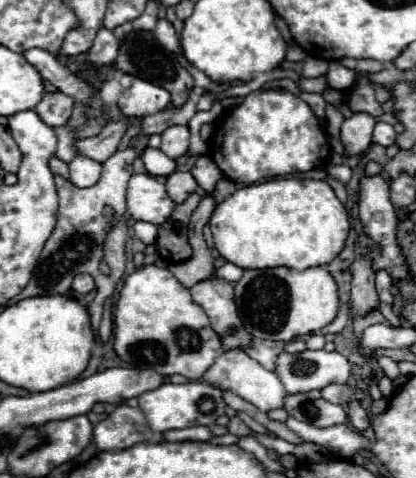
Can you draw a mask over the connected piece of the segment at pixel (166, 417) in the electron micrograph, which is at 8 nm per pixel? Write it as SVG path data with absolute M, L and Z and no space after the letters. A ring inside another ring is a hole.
M190 381L190 383L184 383L184 385L174 385L174 383L164 383L162 387L154 389L154 391L148 391L148 393L142 393L138 397L138 403L140 403L140 409L150 425L152 431L156 433L164 433L164 438L168 441L202 441L206 442L213 438L213 434L210 427L195 426L194 425L214 425L214 421L224 415L224 399L222 399L222 391L210 383L204 383L204 381Z

